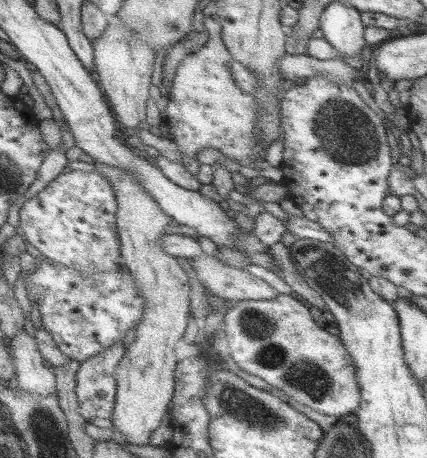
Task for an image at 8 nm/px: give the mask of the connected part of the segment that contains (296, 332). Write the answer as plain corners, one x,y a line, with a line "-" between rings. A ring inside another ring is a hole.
278,293
272,300
243,300
232,304
224,315
222,329
228,341
230,358
246,373
267,382
304,406
334,416
352,417
360,400
356,367
342,341
322,329
310,314
310,307
294,294

